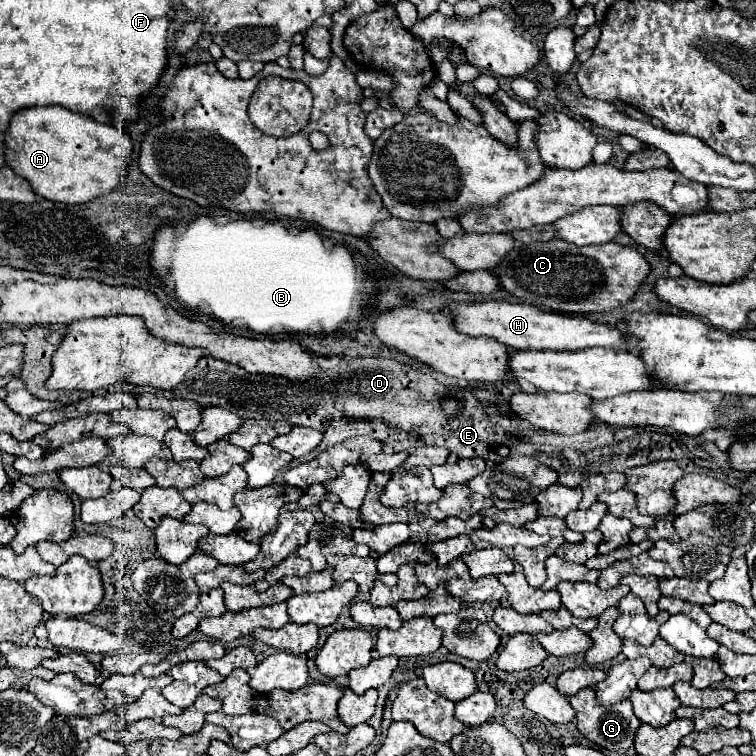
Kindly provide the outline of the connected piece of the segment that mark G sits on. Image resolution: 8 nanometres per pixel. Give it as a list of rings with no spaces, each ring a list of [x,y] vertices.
[[[584,688],[584,690],[580,690],[578,694],[574,694],[570,698],[570,704],[576,710],[576,726],[578,726],[578,730],[592,744],[596,744],[596,748],[600,748],[602,752],[606,752],[606,750],[620,752],[620,750],[626,750],[626,748],[630,748],[634,744],[634,734],[636,734],[636,730],[640,728],[642,722],[634,716],[630,700],[622,700],[622,702],[612,704],[612,706],[602,706],[596,700],[594,690],[592,688]]]

